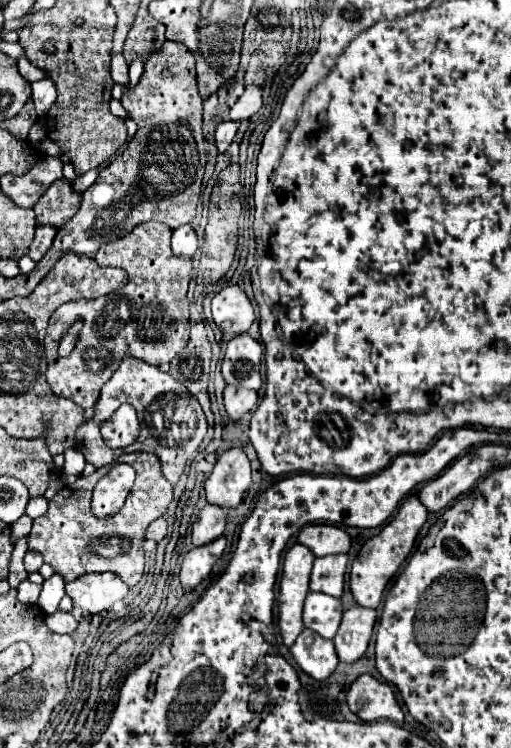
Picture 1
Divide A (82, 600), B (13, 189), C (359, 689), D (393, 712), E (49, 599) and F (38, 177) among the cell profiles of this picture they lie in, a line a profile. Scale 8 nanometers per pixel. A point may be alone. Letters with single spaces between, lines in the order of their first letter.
A
B F
C D
E

